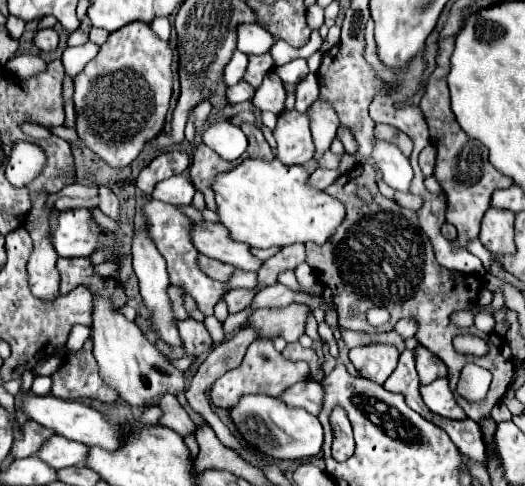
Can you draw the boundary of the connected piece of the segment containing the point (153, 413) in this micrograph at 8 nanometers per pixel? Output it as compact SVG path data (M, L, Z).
M151 406L151 408L145 408L145 412L143 412L143 416L141 416L141 420L139 420L139 424L157 424L159 419L161 418L163 412L161 408L155 408L155 406Z

